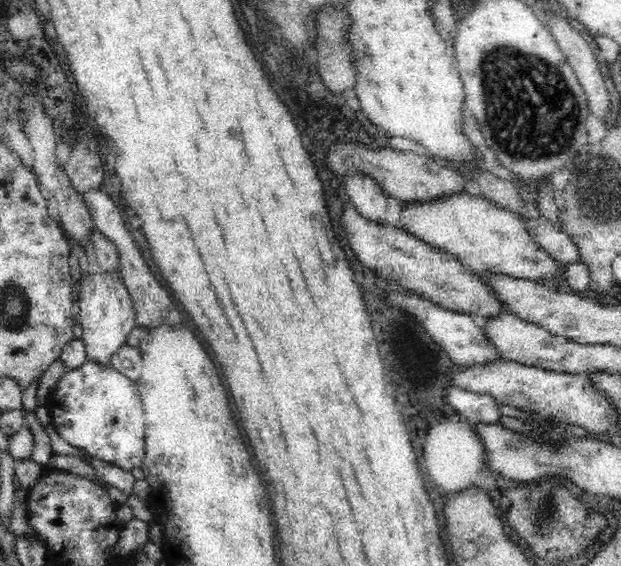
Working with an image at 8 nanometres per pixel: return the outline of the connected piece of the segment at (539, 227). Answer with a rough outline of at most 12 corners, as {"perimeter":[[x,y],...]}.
{"perimeter":[[523,217],[533,239],[560,264],[579,262],[571,235]]}

